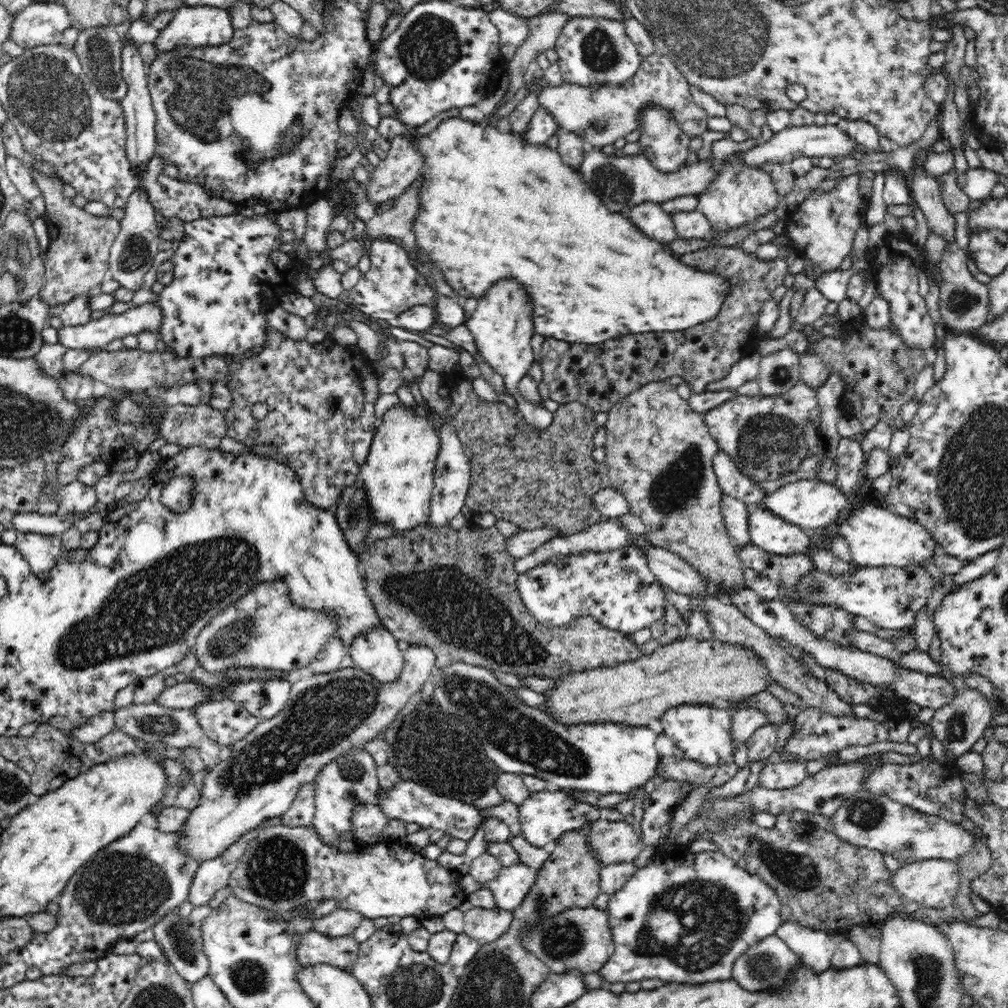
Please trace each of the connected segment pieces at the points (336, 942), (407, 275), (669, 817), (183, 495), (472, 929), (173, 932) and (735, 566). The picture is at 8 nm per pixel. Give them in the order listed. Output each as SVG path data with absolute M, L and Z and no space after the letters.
M313 931L302 938L296 954L303 967L328 964L338 970L351 971L361 950L352 935L332 938Z
M378 238L370 248L371 267L362 275L356 286L349 292L353 306L374 320L394 320L398 314L410 310L412 306L432 306L436 302L436 292L428 285L428 280L412 265L406 251L398 241Z
M668 779L660 782L658 788L648 791L643 800L643 818L640 822L642 841L646 846L654 847L663 838L667 833L666 826L673 820L673 812L696 788L694 783L684 785L682 781Z
M190 475L171 478L161 490L161 503L174 514L184 514L192 506L194 486L196 486L196 479Z
M473 907L464 913L463 933L483 944L494 942L510 928L512 912Z
M176 908L162 916L152 927L152 931L154 932L153 940L160 945L163 956L182 978L193 983L199 978L209 976L209 960L208 955L204 953L205 945L200 924L190 921L190 917L180 916L180 910Z
M658 381L645 384L638 390L634 390L632 394L626 396L624 399L616 402L614 407L609 410L608 420L603 426L606 431L606 442L604 444L604 461L603 464L608 471L608 478L611 481L610 487L623 494L630 505L630 512L639 516L645 525L648 539L654 543L654 546L660 547L664 550L669 550L680 555L684 560L692 563L692 567L698 569L698 573L702 573L706 579L718 583L720 587L743 587L748 586L742 577L744 567L737 557L737 547L731 542L728 535L724 519L721 513L721 494L723 491L720 488L719 482L714 475L714 467L712 467L712 460L718 452L716 441L712 439L708 426L705 424L705 414L700 414L694 411L690 406L688 400L680 398L677 388L666 381Z

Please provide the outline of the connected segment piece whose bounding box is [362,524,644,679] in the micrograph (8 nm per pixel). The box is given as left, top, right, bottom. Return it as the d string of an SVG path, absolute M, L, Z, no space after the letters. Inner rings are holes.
M422 524L402 535L374 541L362 556L369 581L365 593L379 622L398 640L429 648L435 656L435 667L440 671L455 662L466 662L471 666L500 670L517 677L548 676L554 679L595 667L616 667L617 664L644 656L642 645L638 645L632 635L608 630L592 616L574 620L570 628L538 626L538 622L520 604L516 592L518 574L512 569L516 558L504 553L505 540L506 537L500 535L495 526L486 529L466 526L456 532L449 526L432 529L428 524Z

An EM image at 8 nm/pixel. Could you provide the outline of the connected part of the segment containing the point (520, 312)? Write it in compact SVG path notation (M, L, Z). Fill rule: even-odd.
M503 278L494 282L490 288L477 300L477 307L466 321L467 329L473 334L478 352L484 360L503 378L506 394L518 398L523 397L518 388L518 381L534 360L532 351L532 338L534 338L534 303L530 300L528 292L520 282L514 278Z

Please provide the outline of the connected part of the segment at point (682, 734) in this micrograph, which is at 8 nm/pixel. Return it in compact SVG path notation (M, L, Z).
M689 704L680 705L666 710L661 722L663 732L670 738L687 759L698 761L708 766L722 766L734 760L734 752L738 743L734 742L732 735L732 716L723 705Z

